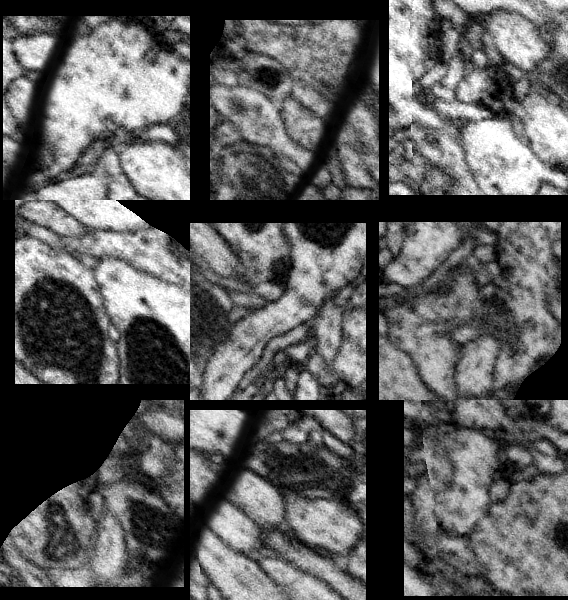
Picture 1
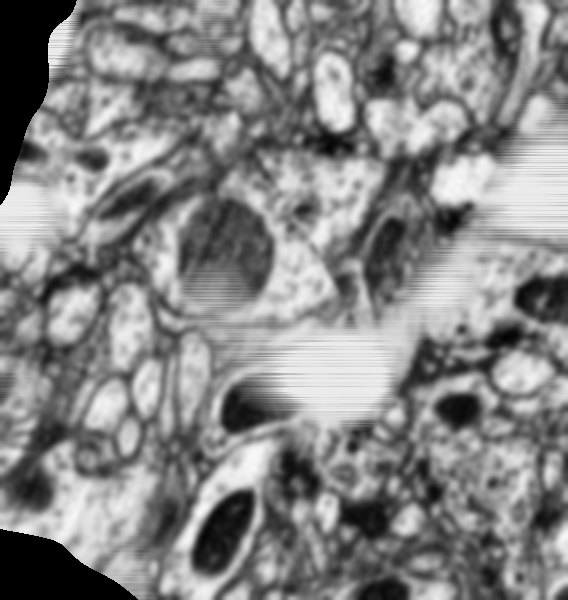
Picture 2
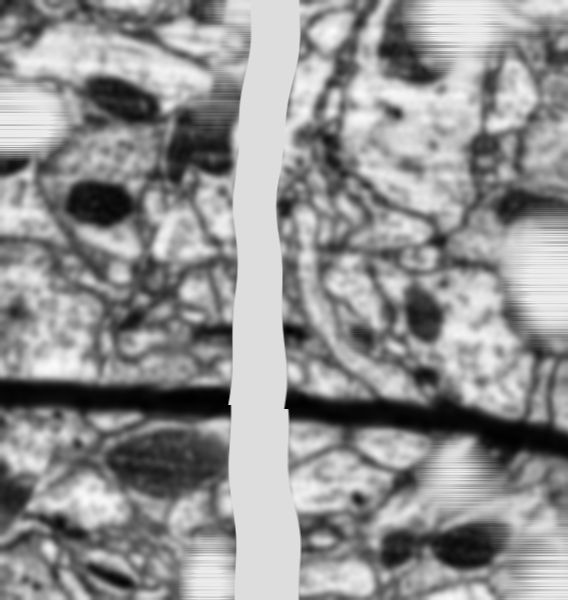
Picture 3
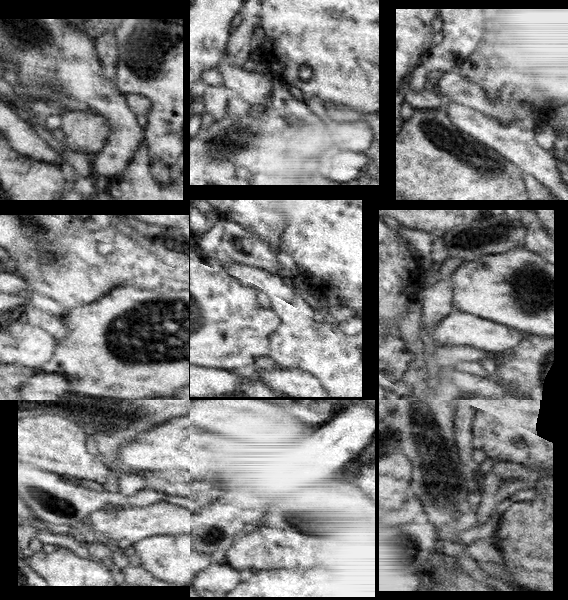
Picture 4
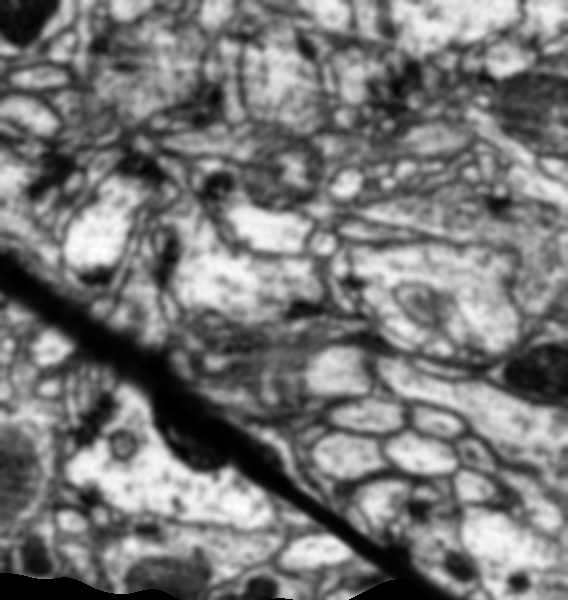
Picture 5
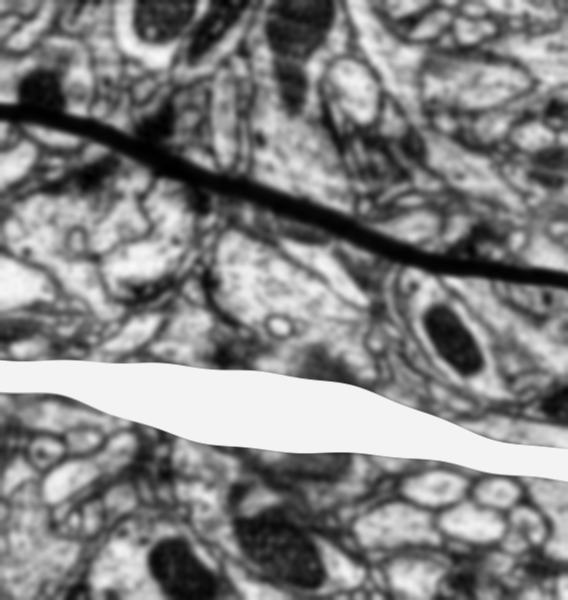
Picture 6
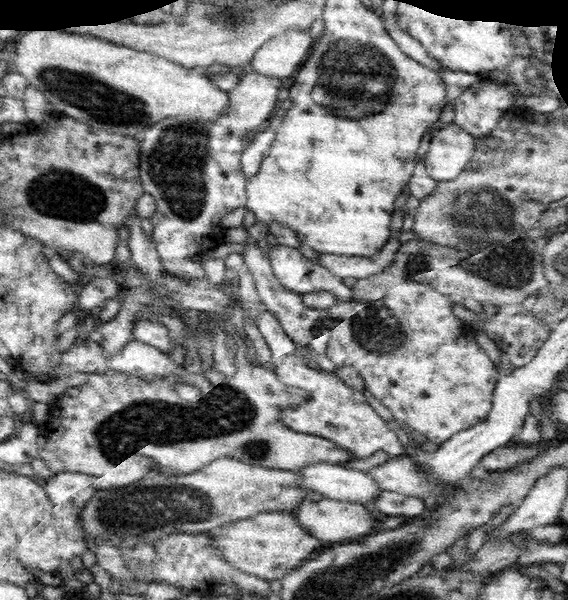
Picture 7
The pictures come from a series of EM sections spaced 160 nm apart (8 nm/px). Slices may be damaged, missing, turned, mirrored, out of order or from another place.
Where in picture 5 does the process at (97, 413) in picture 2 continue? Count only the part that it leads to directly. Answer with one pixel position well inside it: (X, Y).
(413, 454)

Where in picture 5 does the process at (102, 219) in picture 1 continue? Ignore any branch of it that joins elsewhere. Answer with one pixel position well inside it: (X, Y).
(318, 551)

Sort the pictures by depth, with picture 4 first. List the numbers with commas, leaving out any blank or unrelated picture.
4, 3, 7, 1, 5, 6, 2

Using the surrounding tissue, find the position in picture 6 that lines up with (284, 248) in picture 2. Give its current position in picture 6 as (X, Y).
(299, 339)

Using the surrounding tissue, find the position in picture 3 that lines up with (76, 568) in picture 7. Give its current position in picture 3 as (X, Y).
(107, 519)

